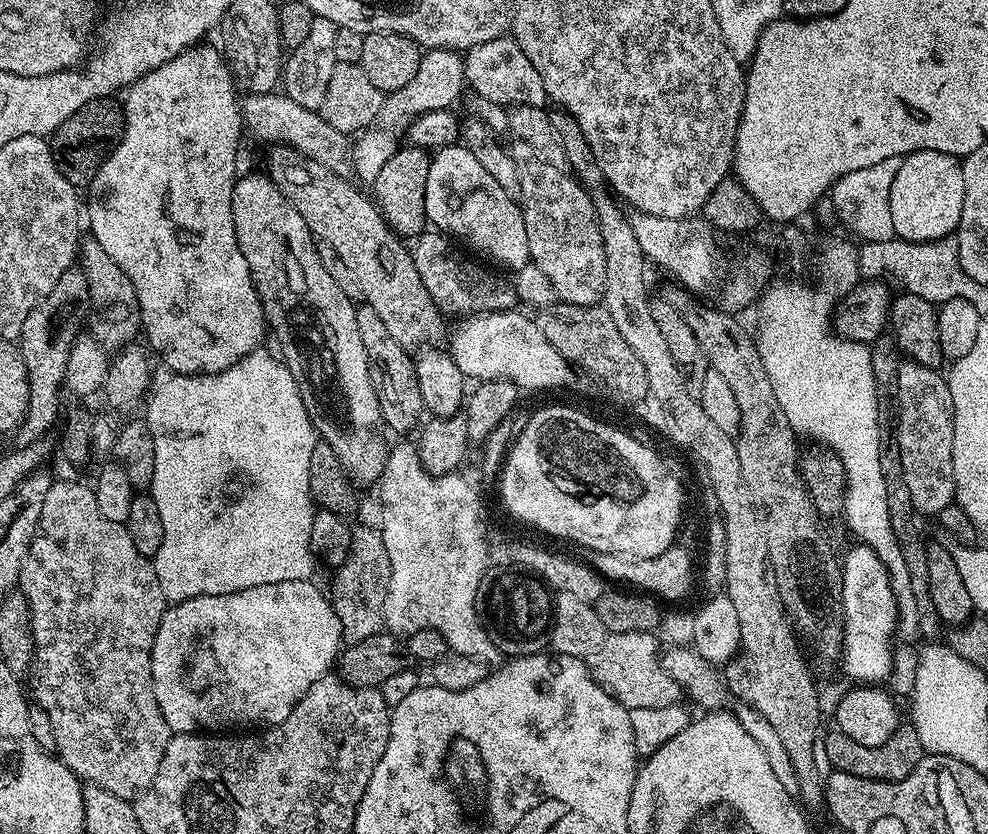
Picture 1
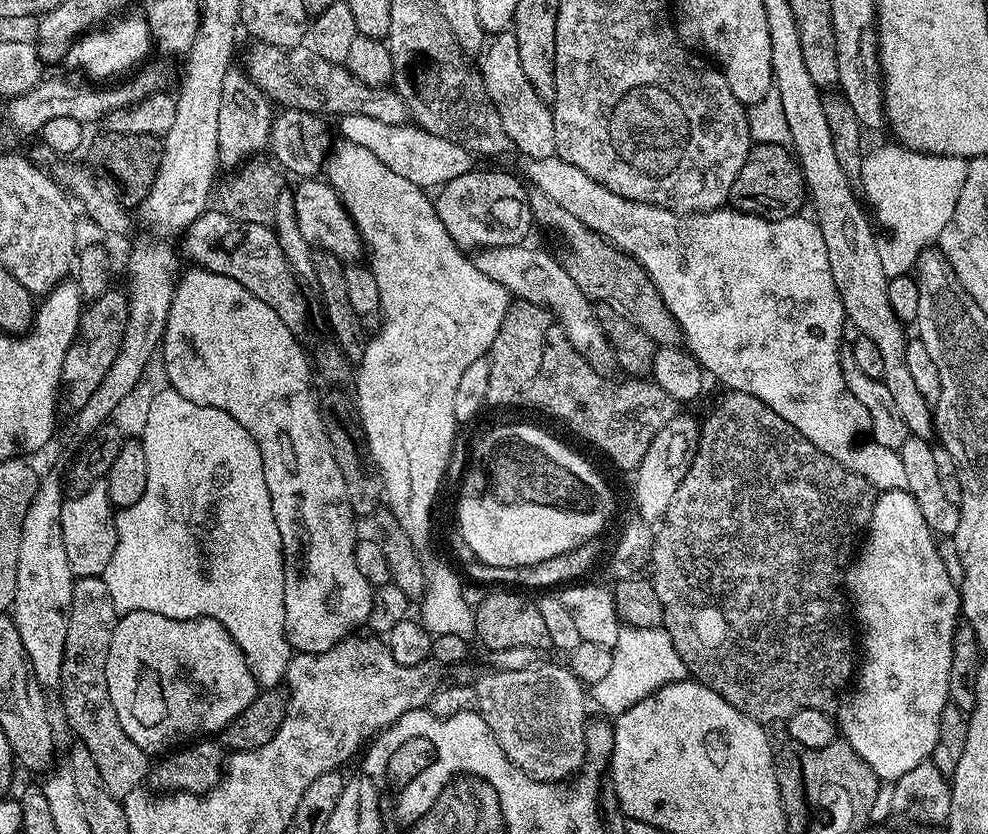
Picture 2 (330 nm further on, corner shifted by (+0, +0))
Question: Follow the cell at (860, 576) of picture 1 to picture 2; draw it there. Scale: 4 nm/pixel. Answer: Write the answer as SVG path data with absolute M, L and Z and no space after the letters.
M903 488L880 492L862 547L846 569L846 592L858 625L858 644L862 656L864 652L864 665L861 668L859 665L856 689L855 684L851 689L852 697L850 692L839 705L838 728L862 762L866 762L866 766L870 766L884 782L895 782L931 757L938 739L939 719L943 708L950 703L948 679L952 643L962 620L960 589L954 576L952 580L948 573L936 543L937 537L930 526L926 526L926 518L922 518L922 510L918 510L918 502L909 492Z

